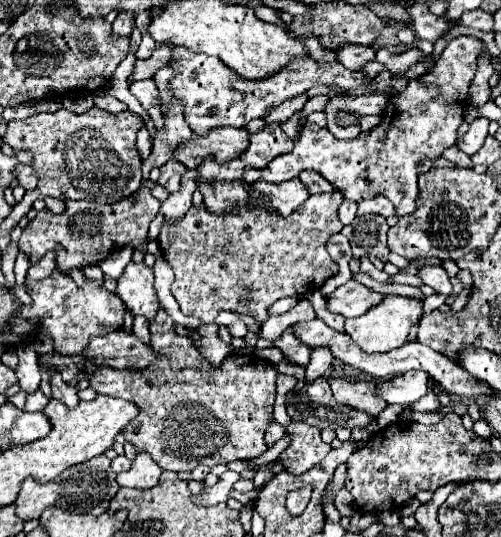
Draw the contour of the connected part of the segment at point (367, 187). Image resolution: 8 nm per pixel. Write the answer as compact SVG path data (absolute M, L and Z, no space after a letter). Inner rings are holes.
M473 36L453 38L427 74L409 80L403 92L389 98L383 110L385 114L381 114L381 122L373 130L361 132L351 140L339 140L327 128L305 122L293 152L277 156L263 170L247 168L243 180L247 184L257 180L279 184L297 178L303 170L315 170L349 202L381 194L393 202L397 216L415 212L419 196L417 174L427 172L435 160L441 158L443 150L457 140L457 128L463 122L467 108L467 102L463 100L467 100L467 90L475 76L479 50L481 42ZM405 186L407 194L403 192Z

